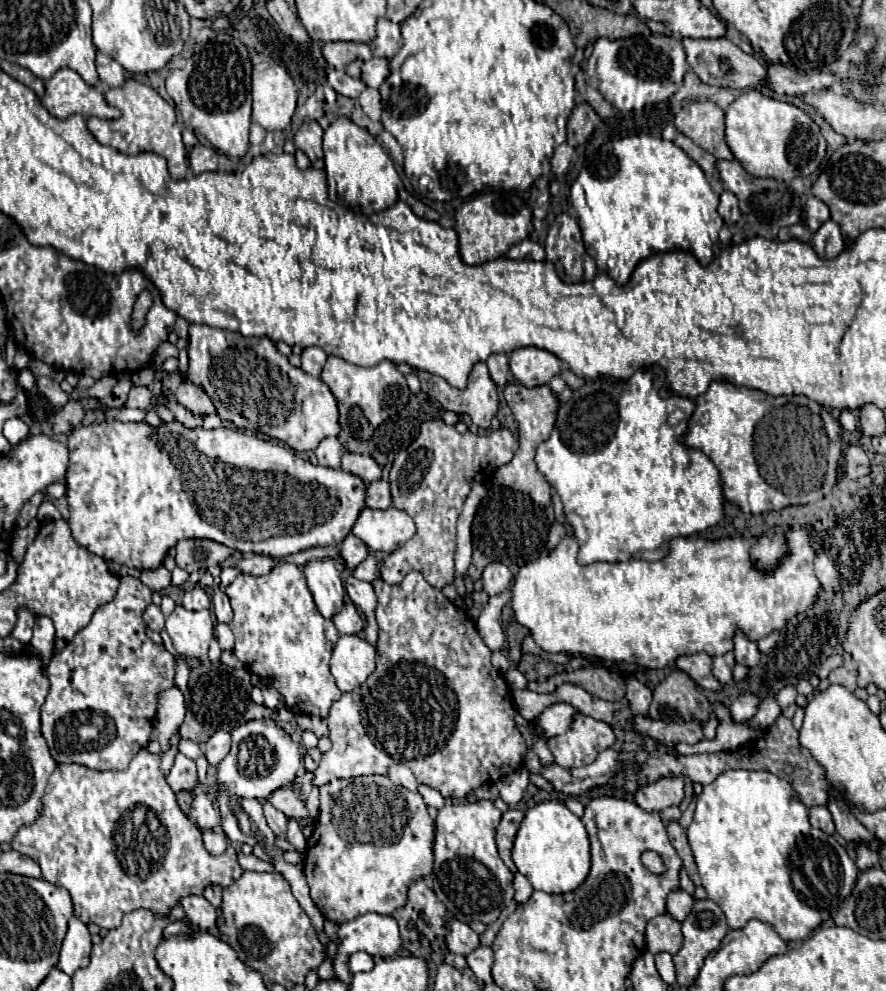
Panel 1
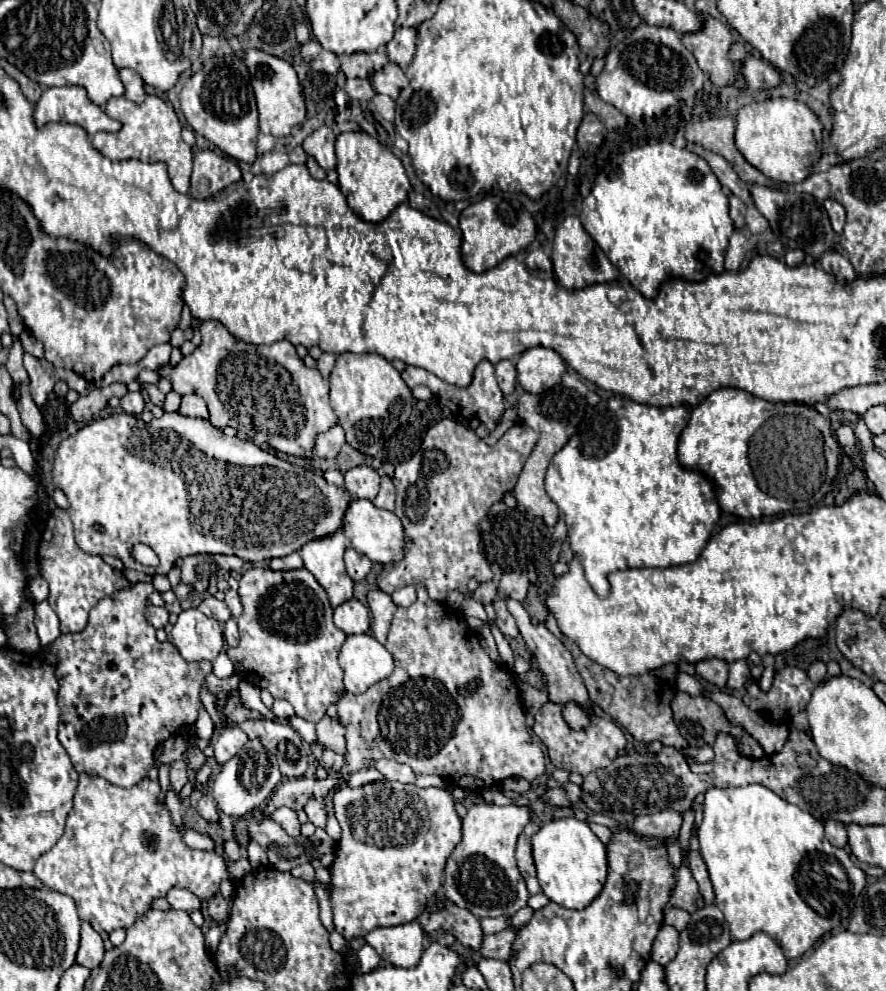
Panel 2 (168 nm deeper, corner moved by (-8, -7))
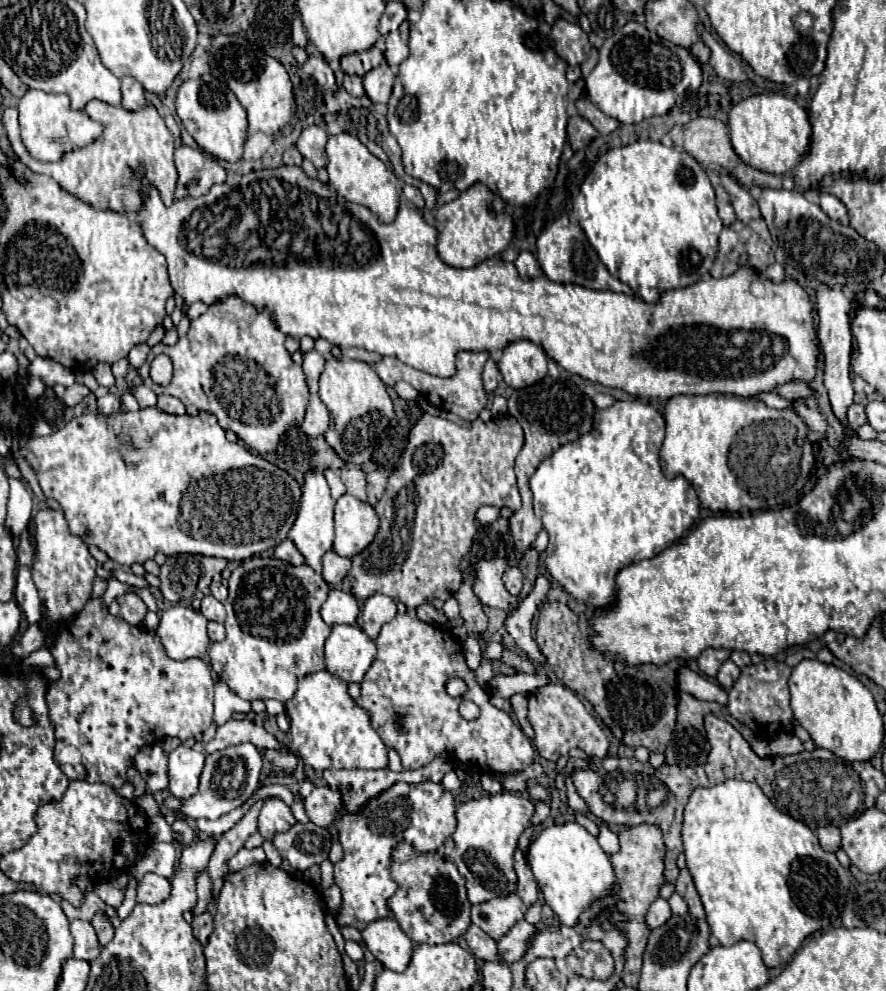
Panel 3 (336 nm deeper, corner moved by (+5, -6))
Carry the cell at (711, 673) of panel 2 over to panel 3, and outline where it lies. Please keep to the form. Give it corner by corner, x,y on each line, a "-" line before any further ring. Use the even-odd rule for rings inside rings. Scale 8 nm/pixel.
708,648
708,650
704,650
704,652
700,654
698,666
700,666
700,670
702,670
706,676
714,678
716,672
718,672
718,668
722,666
722,662
728,660
728,658
730,658
730,652
728,652
728,650
724,652
724,648

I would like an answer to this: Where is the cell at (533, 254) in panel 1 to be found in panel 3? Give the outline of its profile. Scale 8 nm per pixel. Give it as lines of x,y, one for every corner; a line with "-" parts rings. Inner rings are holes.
522,252
514,264
516,264
516,268
518,268
520,278
524,278
524,280
536,278
536,276
542,274
542,268
538,266
536,258
534,258
530,252

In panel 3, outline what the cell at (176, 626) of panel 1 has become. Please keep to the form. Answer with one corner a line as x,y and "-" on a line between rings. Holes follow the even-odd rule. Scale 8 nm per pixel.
178,604
162,612
156,634
160,636
170,658
202,658
210,646
206,624
208,620
200,612

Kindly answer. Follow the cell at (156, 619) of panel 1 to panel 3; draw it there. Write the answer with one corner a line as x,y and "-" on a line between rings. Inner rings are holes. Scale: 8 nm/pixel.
126,592
122,596
116,598
116,602
120,604
120,616
128,622
128,624
138,624
144,620
148,608
142,602
142,598
136,592

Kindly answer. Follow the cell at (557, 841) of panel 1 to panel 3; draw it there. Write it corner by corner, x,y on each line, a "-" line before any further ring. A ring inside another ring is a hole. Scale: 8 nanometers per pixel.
576,822
542,830
528,848
528,864
544,892
546,904
564,926
576,926
580,914
596,900
606,898
616,886
616,874
608,854
600,848
598,840

